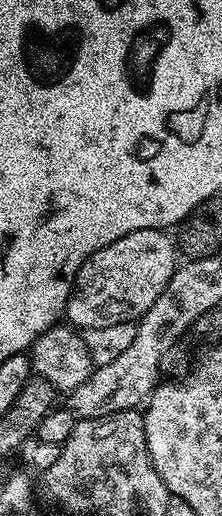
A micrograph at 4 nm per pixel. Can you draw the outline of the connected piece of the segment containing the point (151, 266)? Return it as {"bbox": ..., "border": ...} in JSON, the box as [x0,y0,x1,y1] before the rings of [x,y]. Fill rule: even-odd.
{"bbox":[66,229,178,330],"border":[[[139,229],[130,235],[122,235],[114,243],[102,247],[102,251],[94,251],[90,259],[82,263],[76,281],[72,285],[72,294],[68,297],[66,321],[77,330],[93,329],[94,327],[110,327],[110,323],[136,321],[141,318],[148,308],[158,299],[163,289],[170,283],[178,260],[178,249],[168,238],[169,234],[162,229]]]}

